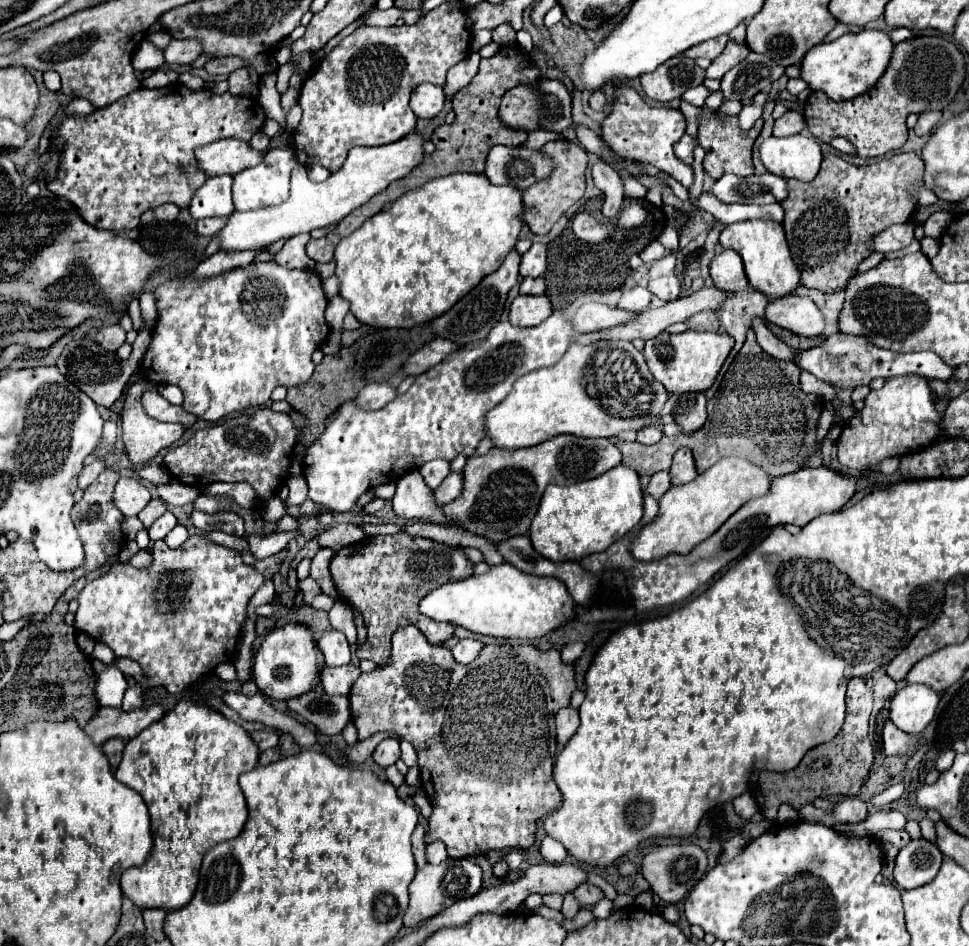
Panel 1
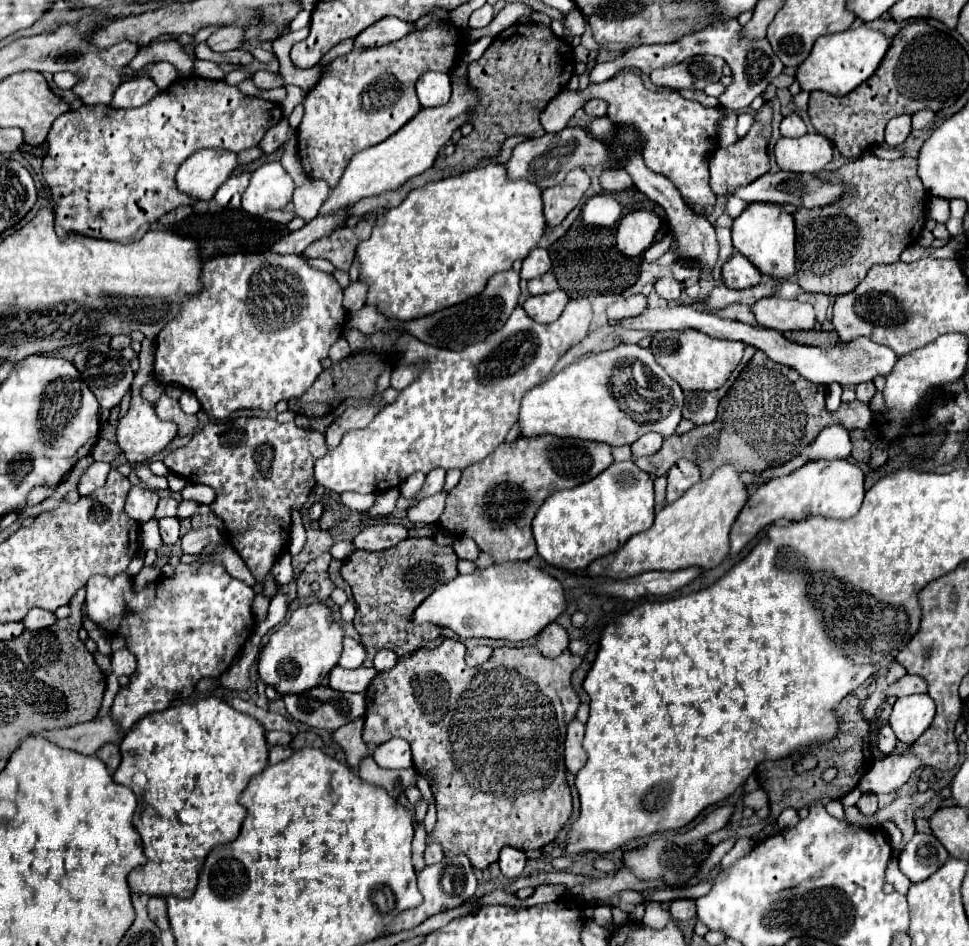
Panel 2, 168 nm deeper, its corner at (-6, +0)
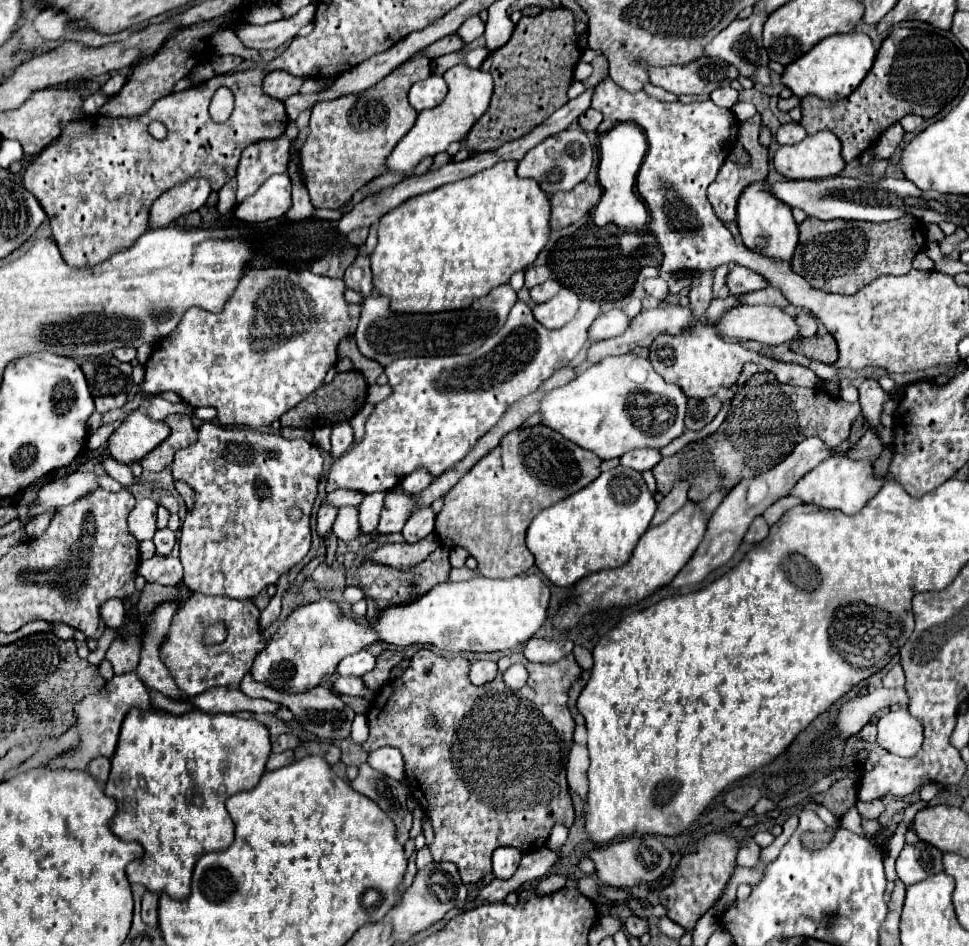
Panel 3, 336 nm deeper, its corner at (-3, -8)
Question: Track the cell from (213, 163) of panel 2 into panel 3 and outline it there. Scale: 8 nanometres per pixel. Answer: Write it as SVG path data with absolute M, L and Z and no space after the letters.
M195 176L159 196L151 206L151 228L171 224L175 218L199 210L211 194L211 184L203 176Z

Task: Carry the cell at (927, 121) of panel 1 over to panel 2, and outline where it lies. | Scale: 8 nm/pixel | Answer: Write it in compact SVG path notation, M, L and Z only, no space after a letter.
M920 110L916 114L912 114L912 130L922 130L926 128L932 120L934 120L934 112L932 110Z

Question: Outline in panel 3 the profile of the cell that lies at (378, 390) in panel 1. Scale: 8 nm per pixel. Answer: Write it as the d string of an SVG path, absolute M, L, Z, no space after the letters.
M337 422L331 432L331 456L339 458L345 454L353 444L353 428L349 422Z

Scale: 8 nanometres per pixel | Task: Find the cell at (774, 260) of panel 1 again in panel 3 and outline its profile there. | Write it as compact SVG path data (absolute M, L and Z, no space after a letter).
M751 184L745 188L745 192L739 198L737 204L737 226L741 240L747 248L753 252L759 252L761 256L771 256L773 260L787 260L791 262L791 256L797 246L797 224L791 216L791 208L771 196L767 190L763 190L763 184Z

